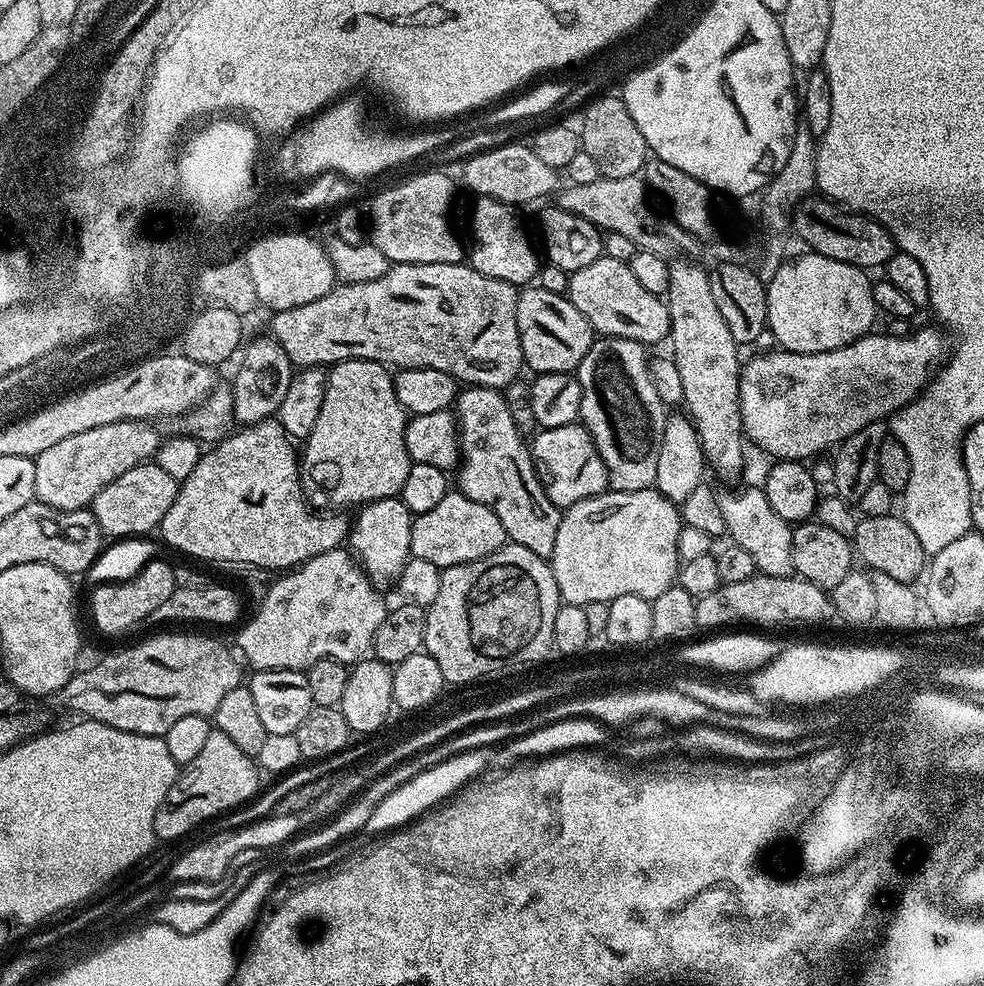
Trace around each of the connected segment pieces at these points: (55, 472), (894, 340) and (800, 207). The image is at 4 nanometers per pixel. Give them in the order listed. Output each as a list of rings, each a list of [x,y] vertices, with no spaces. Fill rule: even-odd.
[[[138,420],[110,422],[110,426],[94,426],[94,430],[82,430],[82,434],[73,434],[70,438],[62,438],[62,442],[50,446],[50,450],[42,450],[42,454],[34,457],[34,490],[36,500],[41,504],[58,510],[78,510],[88,508],[92,500],[114,478],[122,478],[126,470],[134,470],[134,466],[151,461],[159,451],[162,436],[155,432],[153,425]]]
[[[939,327],[936,328],[920,328],[917,332],[915,329],[906,336],[859,336],[838,350],[814,354],[775,350],[754,357],[740,370],[740,413],[744,436],[751,443],[753,440],[762,451],[776,456],[772,458],[777,461],[808,462],[811,456],[827,448],[835,449],[846,438],[858,434],[862,426],[870,426],[870,422],[891,417],[893,412],[905,408],[923,392],[924,385],[932,379],[946,356],[945,333]]]
[[[827,198],[801,200],[792,213],[792,231],[808,243],[807,247],[811,251],[865,270],[883,269],[893,252],[897,251],[891,234],[877,220],[871,216],[862,216],[859,212],[849,212]]]

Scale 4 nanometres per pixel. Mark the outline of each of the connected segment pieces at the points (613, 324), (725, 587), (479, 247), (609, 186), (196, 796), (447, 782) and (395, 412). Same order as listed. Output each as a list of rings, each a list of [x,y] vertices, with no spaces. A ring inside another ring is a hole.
[[[602,255],[590,266],[571,273],[568,277],[568,300],[586,318],[593,333],[601,337],[630,338],[645,346],[665,343],[670,330],[670,314],[667,303],[661,297],[650,294],[637,280],[626,262]]]
[[[755,574],[742,582],[721,583],[714,594],[706,594],[696,601],[696,627],[728,630],[731,624],[757,624],[757,629],[776,628],[779,624],[820,624],[833,619],[832,597],[814,582],[790,576],[761,576]]]
[[[481,196],[475,202],[477,204],[472,208],[472,248],[470,244],[472,268],[478,270],[478,274],[498,278],[498,282],[531,285],[542,267],[542,256],[537,245],[536,248],[532,245],[523,222],[516,217],[517,209],[489,196]]]
[[[640,176],[630,178],[601,178],[589,182],[587,186],[574,183],[567,185],[564,193],[559,193],[558,207],[570,214],[578,214],[578,218],[586,218],[594,227],[604,232],[623,234],[630,238],[634,246],[641,252],[653,252],[665,258],[675,257],[690,243],[687,232],[683,232],[671,219],[663,220],[660,216],[648,212],[648,204],[644,201],[646,185]]]
[[[213,730],[200,753],[194,757],[194,762],[183,765],[170,786],[154,818],[157,841],[176,840],[179,836],[186,835],[191,828],[196,828],[215,816],[223,817],[249,803],[261,787],[260,779],[262,776],[255,759],[238,750],[238,746],[234,746],[226,734]]]
[[[486,748],[462,752],[442,764],[435,765],[430,769],[418,774],[408,782],[398,786],[376,808],[365,824],[365,831],[374,832],[376,836],[386,834],[405,824],[412,823],[420,815],[431,811],[432,808],[442,804],[445,800],[454,796],[469,781],[477,779],[488,769],[489,755]]]
[[[339,360],[338,363],[331,365],[326,372],[324,397],[322,398],[322,406],[318,410],[318,419],[314,422],[314,430],[310,430],[310,434],[303,441],[304,452],[302,448],[302,459],[298,464],[300,487],[304,489],[304,498],[309,505],[316,510],[348,510],[344,508],[350,507],[351,504],[363,506],[382,498],[399,497],[402,485],[406,482],[406,474],[410,474],[410,466],[412,465],[412,459],[406,450],[406,426],[409,419],[409,413],[405,412],[404,407],[396,397],[393,373],[385,365],[373,360]]]

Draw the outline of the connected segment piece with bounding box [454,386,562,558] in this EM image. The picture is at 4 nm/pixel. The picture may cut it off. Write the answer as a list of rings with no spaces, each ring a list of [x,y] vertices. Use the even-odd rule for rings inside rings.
[[[468,386],[456,397],[454,415],[458,425],[458,473],[460,472],[458,491],[474,502],[482,502],[482,506],[490,506],[490,510],[498,514],[498,522],[502,522],[504,535],[511,543],[526,546],[526,550],[534,550],[534,554],[548,558],[554,550],[554,538],[558,538],[562,512],[554,506],[554,502],[550,502],[550,498],[546,498],[546,490],[536,477],[536,468],[532,465],[529,445],[520,437],[520,428],[504,401],[504,395],[498,388]]]

